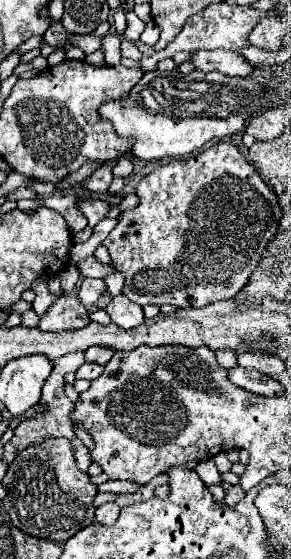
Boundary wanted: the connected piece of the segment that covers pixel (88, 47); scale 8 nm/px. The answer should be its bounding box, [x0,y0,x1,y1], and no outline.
[64,34,101,56]

